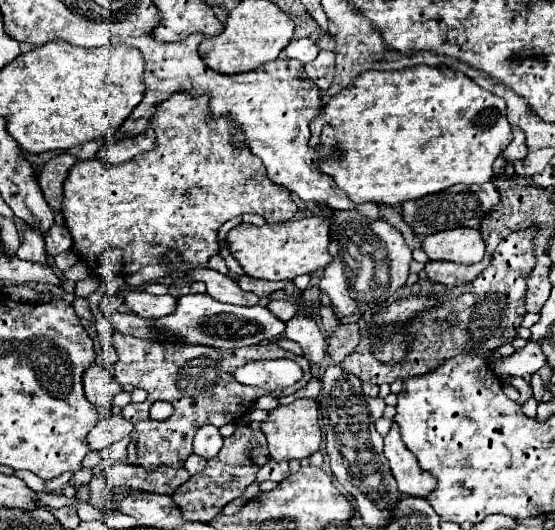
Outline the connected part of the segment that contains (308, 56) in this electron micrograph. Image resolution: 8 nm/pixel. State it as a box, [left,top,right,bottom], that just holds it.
[285,39,319,63]

